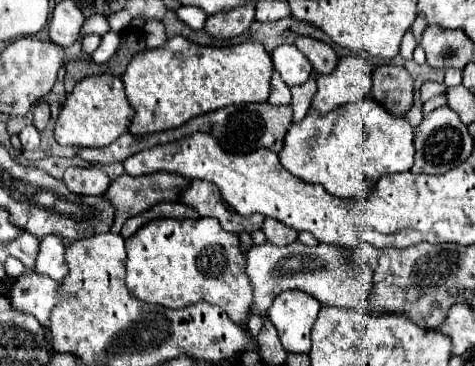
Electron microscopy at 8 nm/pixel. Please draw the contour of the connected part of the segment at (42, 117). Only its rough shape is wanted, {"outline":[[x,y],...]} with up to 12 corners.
{"outline":[[49,105],[33,107],[33,125],[43,131],[49,121]]}

